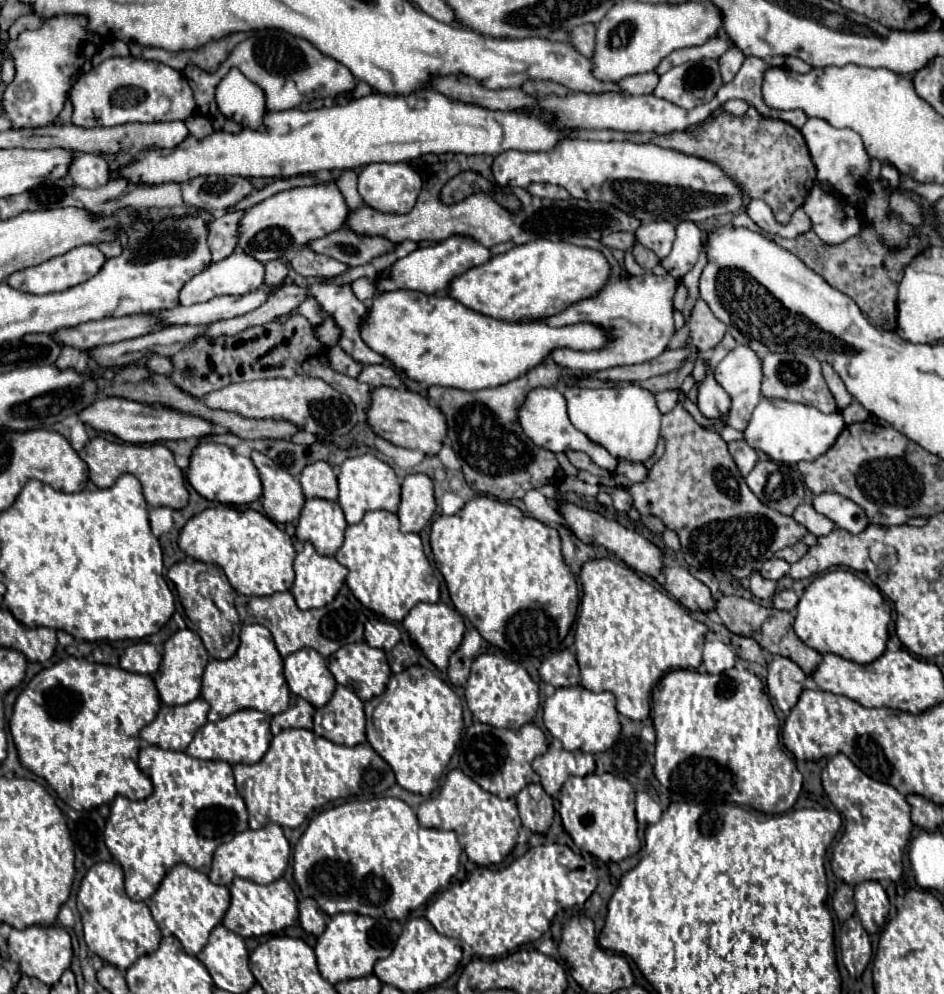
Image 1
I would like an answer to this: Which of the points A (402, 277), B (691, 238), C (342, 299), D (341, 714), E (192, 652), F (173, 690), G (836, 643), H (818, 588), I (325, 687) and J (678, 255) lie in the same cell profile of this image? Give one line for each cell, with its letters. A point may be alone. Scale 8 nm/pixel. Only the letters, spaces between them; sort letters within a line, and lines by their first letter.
A
B J
C
D
E F
G H
I

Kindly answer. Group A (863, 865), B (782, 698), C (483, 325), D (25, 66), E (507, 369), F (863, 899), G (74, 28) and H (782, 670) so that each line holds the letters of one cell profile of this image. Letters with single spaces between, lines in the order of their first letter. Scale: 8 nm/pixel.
A
B H
C E
D G
F

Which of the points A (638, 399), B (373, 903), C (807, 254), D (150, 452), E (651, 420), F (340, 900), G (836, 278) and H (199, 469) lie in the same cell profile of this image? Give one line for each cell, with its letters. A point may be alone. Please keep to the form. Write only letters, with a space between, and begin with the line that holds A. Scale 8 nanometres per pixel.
A E
B F
C G
D
H

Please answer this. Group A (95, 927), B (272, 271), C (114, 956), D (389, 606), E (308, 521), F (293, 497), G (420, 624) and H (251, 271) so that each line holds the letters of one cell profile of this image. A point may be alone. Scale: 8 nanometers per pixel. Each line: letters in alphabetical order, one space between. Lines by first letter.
A C
B
D
E
F
G
H

